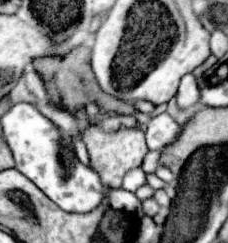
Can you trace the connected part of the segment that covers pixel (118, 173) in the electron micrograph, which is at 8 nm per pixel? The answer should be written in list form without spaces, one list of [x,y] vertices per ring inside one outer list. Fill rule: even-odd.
[[[89,125],[81,133],[81,137],[91,155],[91,167],[99,173],[101,181],[107,187],[121,187],[121,179],[125,177],[125,173],[135,167],[141,167],[145,155],[149,153],[149,147],[145,143],[145,133],[139,129],[121,129],[117,133],[105,133],[97,125]]]

